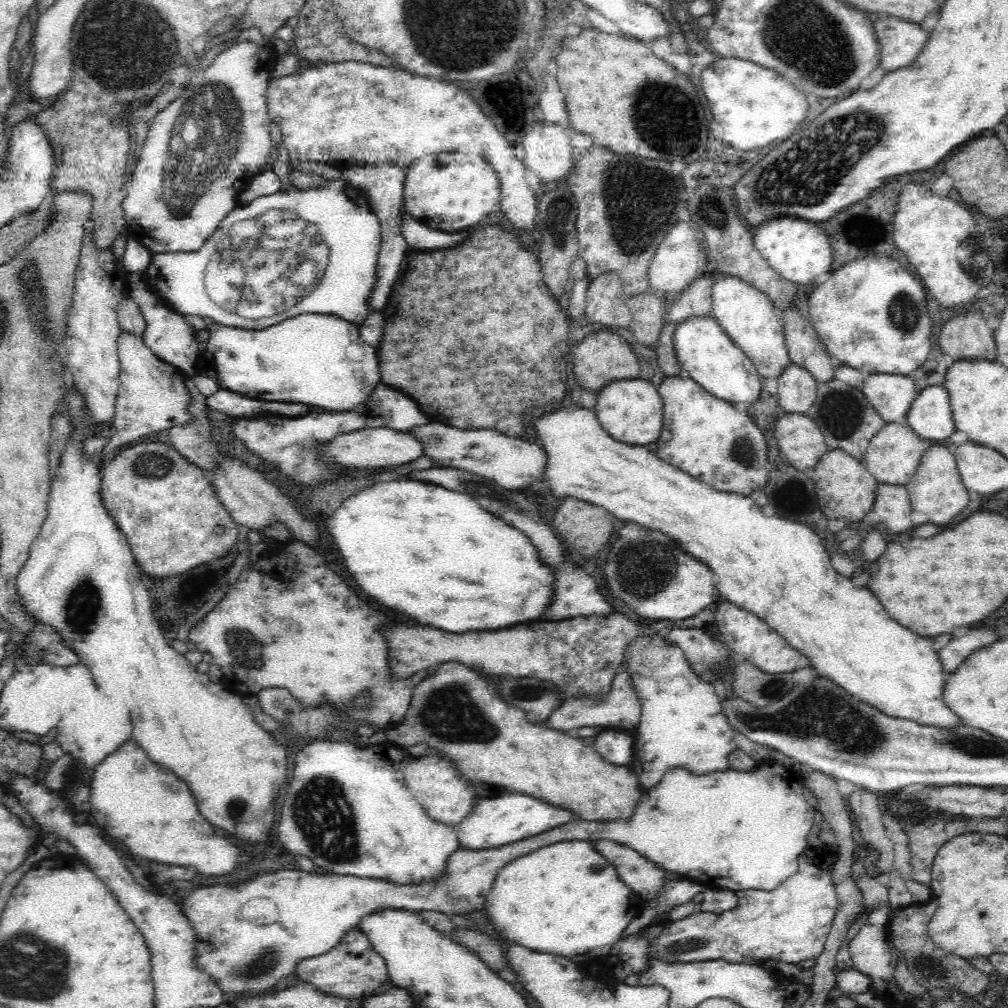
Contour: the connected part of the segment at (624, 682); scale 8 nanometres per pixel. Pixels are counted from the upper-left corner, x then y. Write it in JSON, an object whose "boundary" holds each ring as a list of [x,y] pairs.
{"boundary":[[[622,662],[620,667],[616,668],[616,674],[612,678],[608,694],[604,694],[604,696],[572,696],[572,699],[562,702],[554,712],[551,712],[543,726],[562,732],[572,730],[572,728],[597,727],[601,730],[620,730],[634,734],[641,717],[641,700],[637,698],[637,692],[631,684],[630,674],[629,668]]]}

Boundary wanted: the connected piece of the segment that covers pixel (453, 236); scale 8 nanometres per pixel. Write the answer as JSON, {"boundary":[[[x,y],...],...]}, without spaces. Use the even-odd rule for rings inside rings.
{"boundary":[[[410,213],[401,216],[400,231],[403,234],[407,249],[417,250],[445,250],[459,244],[468,234],[472,232],[471,227],[462,232],[440,232],[420,224]]]}

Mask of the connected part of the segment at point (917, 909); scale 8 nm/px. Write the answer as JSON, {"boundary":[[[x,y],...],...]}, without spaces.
{"boundary":[[[932,900],[923,905],[913,903],[903,911],[893,909],[889,914],[888,940],[892,948],[898,948],[902,952],[898,954],[901,959],[902,971],[913,974],[916,982],[928,991],[933,988],[945,988],[950,992],[962,993],[962,997],[986,998],[995,975],[986,974],[977,969],[971,963],[970,958],[947,953],[928,936],[929,922],[933,919],[936,909],[937,901]]]}

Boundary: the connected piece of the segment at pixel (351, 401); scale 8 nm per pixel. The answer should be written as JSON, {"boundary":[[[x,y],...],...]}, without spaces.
{"boundary":[[[294,316],[264,330],[242,330],[210,321],[208,324],[208,352],[204,351],[206,361],[197,370],[217,380],[220,389],[261,401],[308,404],[324,408],[326,412],[341,413],[366,406],[375,386],[381,382],[377,346],[370,346],[362,340],[359,333],[362,326],[348,321],[344,324],[344,320],[336,320],[336,316]]]}

